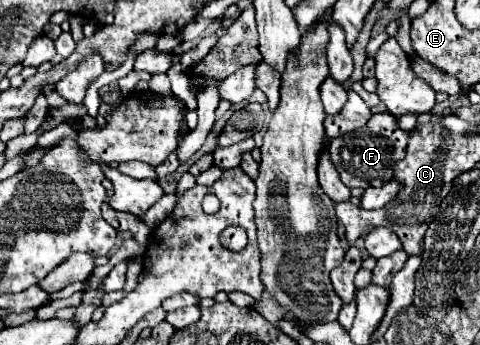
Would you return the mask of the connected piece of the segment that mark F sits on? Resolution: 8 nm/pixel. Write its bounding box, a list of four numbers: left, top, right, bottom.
[330,112,410,190]

